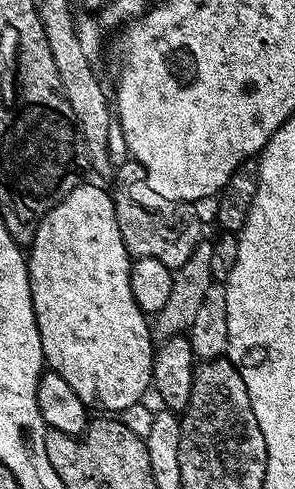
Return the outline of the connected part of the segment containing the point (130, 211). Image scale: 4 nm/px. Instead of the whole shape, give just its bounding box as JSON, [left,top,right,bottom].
[113,158,192,258]

